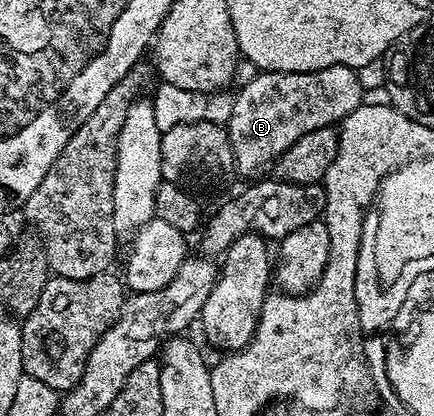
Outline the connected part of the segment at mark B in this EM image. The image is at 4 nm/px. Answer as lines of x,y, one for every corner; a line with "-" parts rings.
335,65
318,71
306,71
305,73
265,73
255,74
232,98
232,114
226,123
230,147
233,149
235,172
240,172
244,179
252,179
264,168
271,166
276,160
298,143
302,135
306,135
315,129
326,129
335,126
344,120
350,111
360,106
364,99
365,86
360,85
361,74
351,69
349,65

